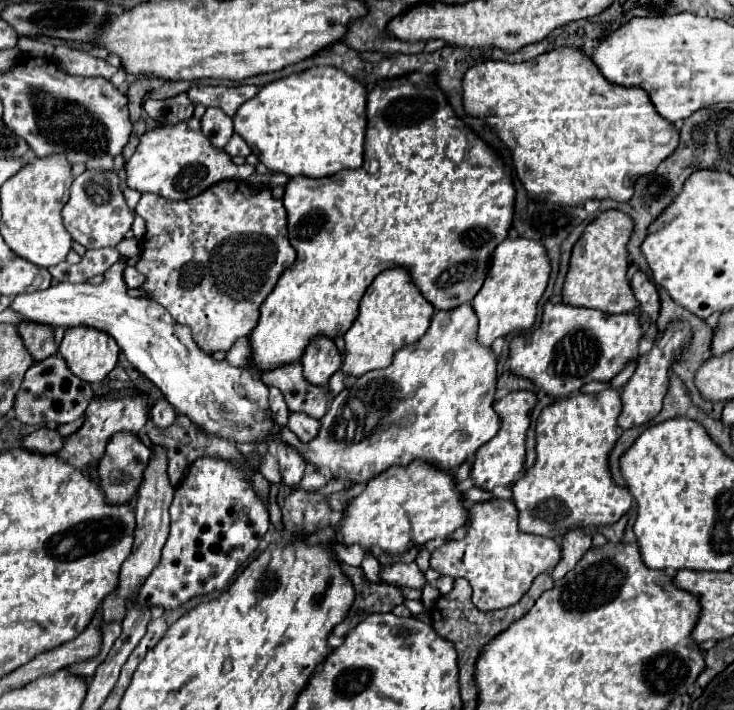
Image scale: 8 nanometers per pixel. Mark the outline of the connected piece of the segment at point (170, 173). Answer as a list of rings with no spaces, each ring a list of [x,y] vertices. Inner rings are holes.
[[[191,118],[175,126],[155,126],[139,136],[135,154],[125,164],[127,186],[137,192],[153,192],[167,200],[187,200],[201,194],[221,180],[247,180],[255,168],[249,164],[235,166],[225,150],[217,150],[203,136],[199,120]]]

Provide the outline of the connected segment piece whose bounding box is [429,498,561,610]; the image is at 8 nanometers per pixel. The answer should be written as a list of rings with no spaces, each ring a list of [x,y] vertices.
[[[491,498],[487,502],[477,502],[467,508],[465,536],[461,540],[449,540],[443,546],[435,548],[431,552],[429,564],[433,570],[437,570],[443,576],[469,580],[469,584],[473,588],[473,604],[479,610],[497,610],[497,608],[507,608],[507,606],[513,606],[515,602],[519,602],[521,596],[529,590],[533,578],[541,572],[553,570],[553,566],[559,562],[559,558],[561,558],[561,548],[559,548],[557,540],[521,532],[517,528],[517,508],[513,506],[513,502]]]

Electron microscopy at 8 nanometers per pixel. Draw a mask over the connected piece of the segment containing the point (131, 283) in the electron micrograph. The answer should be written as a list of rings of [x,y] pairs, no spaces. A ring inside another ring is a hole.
[[[127,266],[127,268],[125,268],[123,278],[125,278],[125,284],[127,284],[129,288],[137,288],[137,286],[141,286],[143,280],[145,280],[133,266]]]

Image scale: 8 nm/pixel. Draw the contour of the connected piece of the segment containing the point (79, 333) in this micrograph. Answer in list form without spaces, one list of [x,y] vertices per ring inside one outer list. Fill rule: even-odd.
[[[77,326],[67,328],[59,354],[73,374],[91,384],[101,382],[115,368],[119,346],[109,334],[97,328]]]

